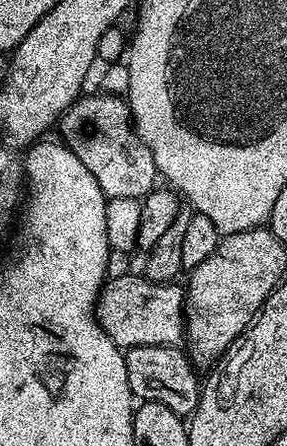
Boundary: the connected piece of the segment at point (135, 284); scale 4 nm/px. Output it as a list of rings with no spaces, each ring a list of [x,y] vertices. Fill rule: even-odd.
[[[132,272],[106,281],[97,297],[95,317],[116,346],[177,346],[185,337],[185,292],[180,285],[151,282]]]

